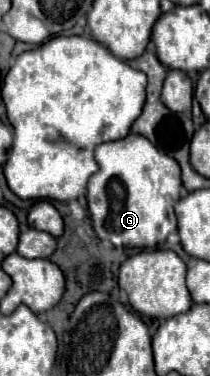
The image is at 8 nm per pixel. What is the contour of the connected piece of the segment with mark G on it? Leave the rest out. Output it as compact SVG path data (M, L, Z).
M129 134L127 138L105 142L95 148L99 172L87 186L87 202L95 234L113 246L157 248L171 232L177 232L173 206L181 198L179 164L159 152L147 138Z

